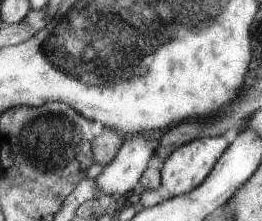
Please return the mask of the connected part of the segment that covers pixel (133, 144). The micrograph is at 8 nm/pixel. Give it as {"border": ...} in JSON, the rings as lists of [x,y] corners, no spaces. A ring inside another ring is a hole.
{"border":[[[142,134],[127,137],[127,141],[121,150],[117,153],[115,160],[112,160],[107,166],[105,166],[102,172],[96,179],[97,186],[107,195],[111,195],[111,198],[116,198],[129,192],[129,190],[137,190],[139,178],[141,173],[147,168],[147,160],[152,156],[154,149],[149,149],[145,146],[146,140]]]}

